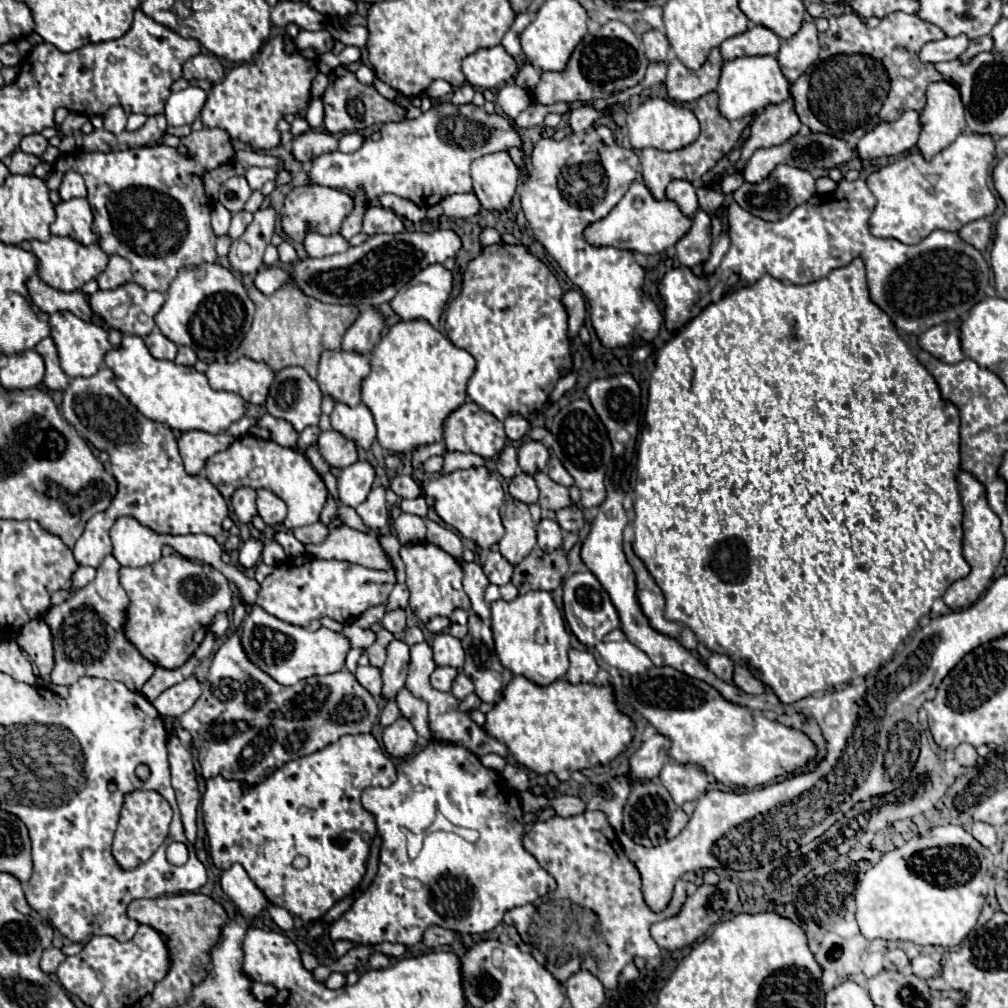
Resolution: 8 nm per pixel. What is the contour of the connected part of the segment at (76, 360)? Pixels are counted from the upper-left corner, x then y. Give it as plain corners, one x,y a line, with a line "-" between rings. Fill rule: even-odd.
56,312
50,316
50,326
52,326
52,338
58,348
60,356
60,366
62,370
70,376
92,376
98,372
98,368
104,362
104,356
112,350
112,344
108,342
108,332
102,326
96,326
92,322
84,322
82,318
74,316
72,312

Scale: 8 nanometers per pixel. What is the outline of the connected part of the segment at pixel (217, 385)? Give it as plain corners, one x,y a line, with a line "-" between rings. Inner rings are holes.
238,358
236,362
212,362
208,366
208,382
214,390
228,390
240,394
246,402
264,404
274,372
264,362

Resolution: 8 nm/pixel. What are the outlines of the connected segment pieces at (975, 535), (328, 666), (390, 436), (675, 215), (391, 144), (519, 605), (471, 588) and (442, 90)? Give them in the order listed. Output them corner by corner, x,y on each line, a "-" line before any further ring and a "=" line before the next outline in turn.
960,472
958,486
960,486
960,498
964,506
964,558
972,570
966,578
956,580
942,596
946,606
950,606
952,610
972,606
982,596
982,592
992,582
994,570
1000,564
1002,552
1004,552
1004,536
1000,532
1000,520
992,512
992,508
988,508
988,500
984,496
984,484
980,484
980,480
976,480
974,476
968,476
968,472
=
250,606
250,614
242,624
242,646
248,658
270,674
280,684
296,684
298,680
310,676
324,676
344,670
346,656
350,652
350,640
342,632
330,628
308,630
288,622
278,620
276,616
264,612
260,606
=
424,320
398,322
372,350
372,372
362,382
362,402
370,408
376,428
378,442
392,454
410,454
414,448
422,448
444,438
444,420
448,412
460,408
466,402
466,384
476,368
476,360
462,348
456,348
444,334
432,328
=
638,178
630,184
628,192
614,206
614,210
606,218
590,224
584,236
594,246
614,246
640,254
662,254
672,248
680,238
684,238
690,226
692,218
684,216
684,212
680,212
680,208
676,208
672,200
656,200
644,180
=
440,102
416,120
388,122
382,124
378,132
380,140
364,138
362,148
352,154
330,152
318,156
312,162
310,180
320,186
348,188
350,192
362,186
370,200
390,192
412,200
420,208
428,208
448,194
472,192
468,172
474,158
522,144
508,118
486,114
484,108
474,104
454,106
450,102
=
528,592
512,602
492,602
492,634
498,658
512,674
522,674
540,686
564,678
568,670
570,636
566,632
564,616
550,592
=
464,562
464,592
468,594
470,602
472,602
472,610
482,618
482,620
490,620
490,606
484,602
484,590
490,584
488,578
482,572
482,566
476,562
=
436,80
428,90
426,90
426,96
430,98
442,98
446,94
452,92
452,84
448,84
446,80

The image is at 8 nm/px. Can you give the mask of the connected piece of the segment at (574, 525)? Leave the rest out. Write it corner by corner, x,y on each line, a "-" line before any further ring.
568,506
568,508
560,508
556,512
556,522
560,524
562,530
566,532
578,532
584,526
584,514
578,506

